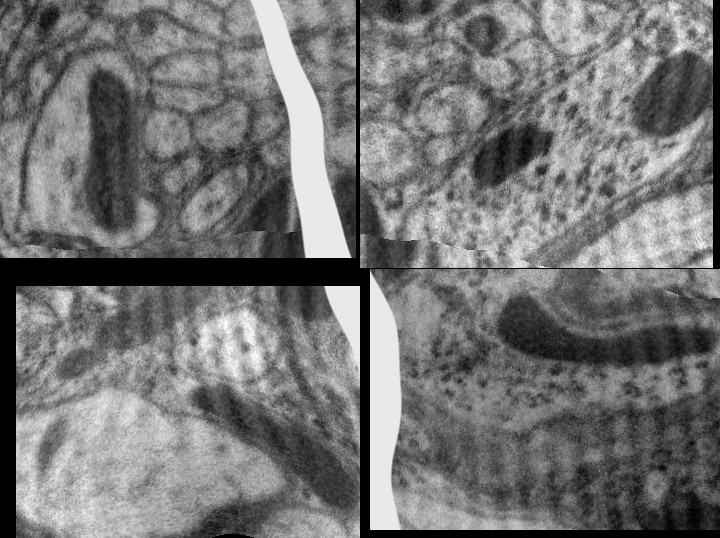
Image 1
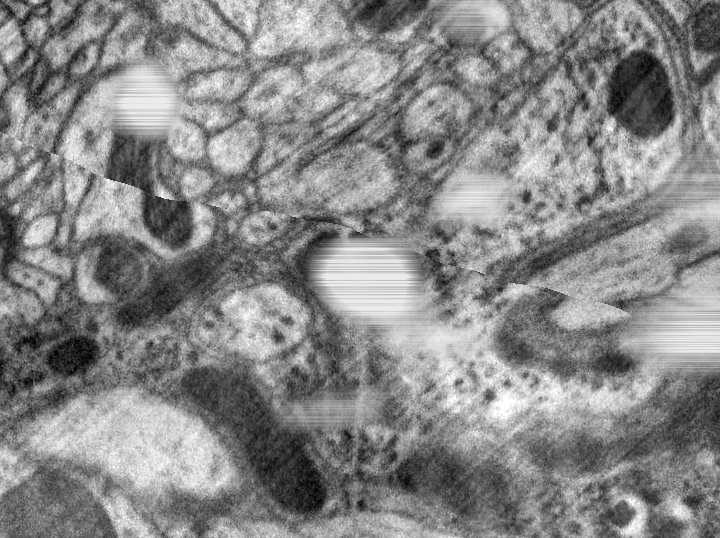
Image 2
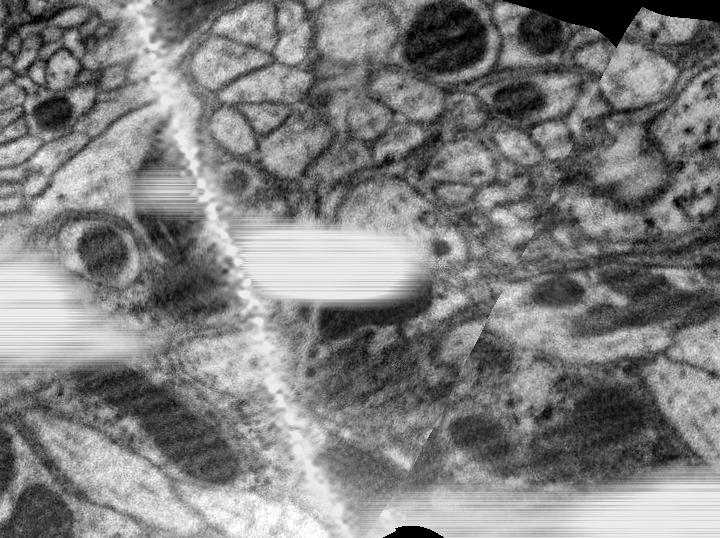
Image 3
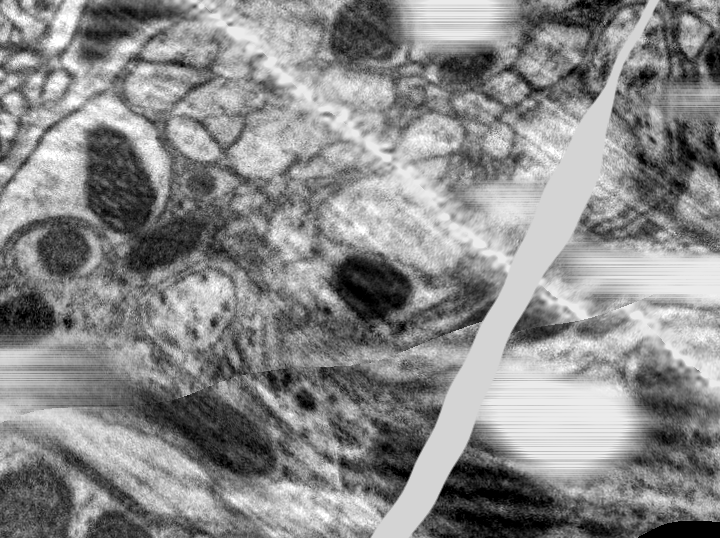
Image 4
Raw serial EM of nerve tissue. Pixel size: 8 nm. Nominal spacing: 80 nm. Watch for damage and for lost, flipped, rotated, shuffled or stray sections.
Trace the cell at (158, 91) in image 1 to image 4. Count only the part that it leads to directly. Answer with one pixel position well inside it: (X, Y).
(225, 128)

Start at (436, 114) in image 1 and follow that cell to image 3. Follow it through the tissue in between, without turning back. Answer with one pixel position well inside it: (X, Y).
(464, 163)

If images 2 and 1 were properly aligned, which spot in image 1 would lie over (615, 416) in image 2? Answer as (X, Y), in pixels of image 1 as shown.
(643, 401)

